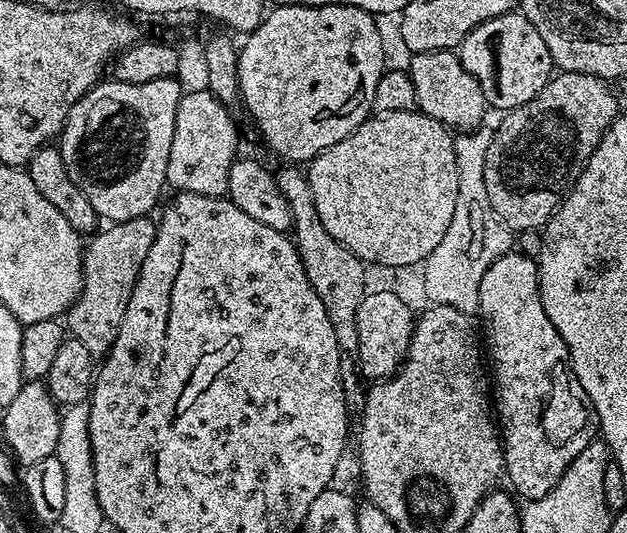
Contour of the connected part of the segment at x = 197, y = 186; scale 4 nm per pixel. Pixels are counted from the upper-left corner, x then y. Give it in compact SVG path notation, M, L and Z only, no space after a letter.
M206 88L191 90L180 97L177 114L173 120L173 145L169 148L167 165L167 186L175 192L193 192L201 196L222 198L227 193L229 168L235 162L239 146L239 134L235 131L235 122L231 119L232 111L222 106L211 91Z

